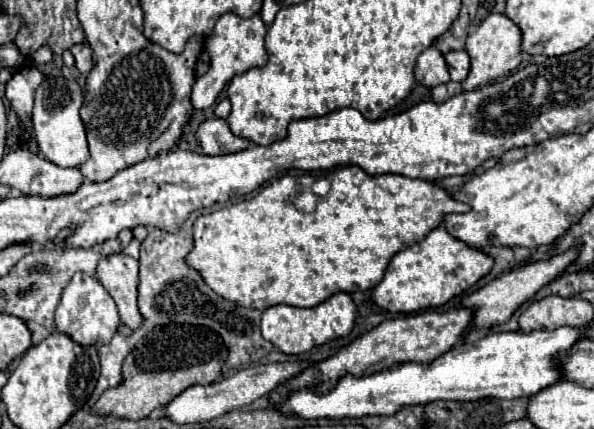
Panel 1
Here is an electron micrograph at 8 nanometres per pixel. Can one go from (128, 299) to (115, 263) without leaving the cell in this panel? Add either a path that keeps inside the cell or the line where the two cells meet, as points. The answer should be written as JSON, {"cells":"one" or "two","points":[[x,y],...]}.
{"cells":"one","points":[[119,279]]}

